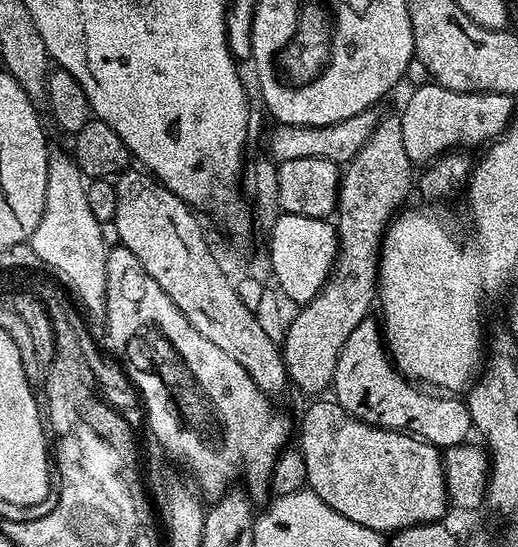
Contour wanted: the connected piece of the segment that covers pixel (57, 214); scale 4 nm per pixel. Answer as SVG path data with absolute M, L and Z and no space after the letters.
M53 151L48 157L46 166L46 206L42 210L38 230L34 230L30 245L46 269L55 273L67 285L71 295L80 304L84 303L83 311L93 312L97 318L100 318L104 315L104 303L106 302L106 262L110 248L109 245L104 245L105 229L90 211L90 201L86 199L87 189L86 177L77 166L75 159L69 153L67 156L64 152Z

